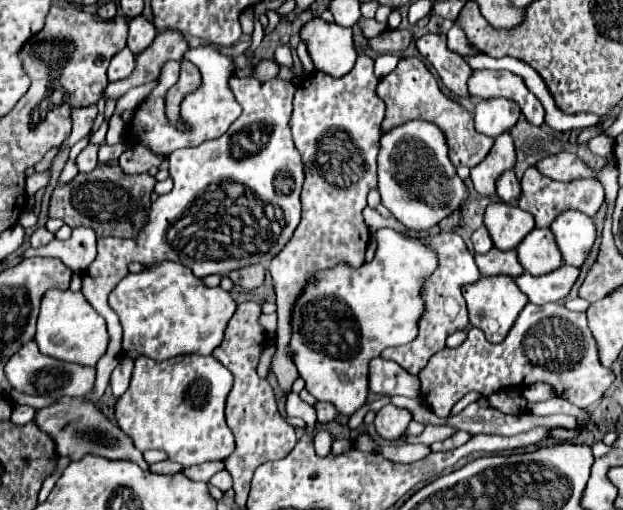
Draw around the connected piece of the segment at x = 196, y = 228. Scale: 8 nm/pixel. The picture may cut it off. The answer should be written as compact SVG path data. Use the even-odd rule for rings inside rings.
M232 76L230 88L236 96L236 100L242 106L242 116L228 128L228 132L216 140L208 140L196 148L184 148L176 150L168 156L170 162L170 172L174 180L174 188L158 196L152 202L152 210L148 212L148 222L136 236L136 240L122 240L122 238L98 238L98 256L96 260L88 266L88 270L82 276L82 294L86 300L92 304L92 308L104 316L108 324L108 350L96 364L96 388L94 394L88 396L86 400L96 402L102 394L104 388L110 384L110 374L120 362L120 348L122 348L122 326L118 322L118 316L112 312L108 306L108 294L112 288L128 274L128 264L130 262L140 262L144 266L152 262L162 262L162 260L172 260L182 266L188 266L196 276L204 278L210 274L228 274L232 270L252 266L252 264L268 264L292 238L298 222L300 222L300 192L304 184L304 162L300 158L300 152L296 150L290 134L290 116L292 116L292 98L296 92L296 86L290 80L284 78L272 78L268 82L260 82L256 78L238 78ZM248 192L252 192L260 202L272 204L280 218L266 220L266 226L260 226L252 210L248 210L246 200Z

